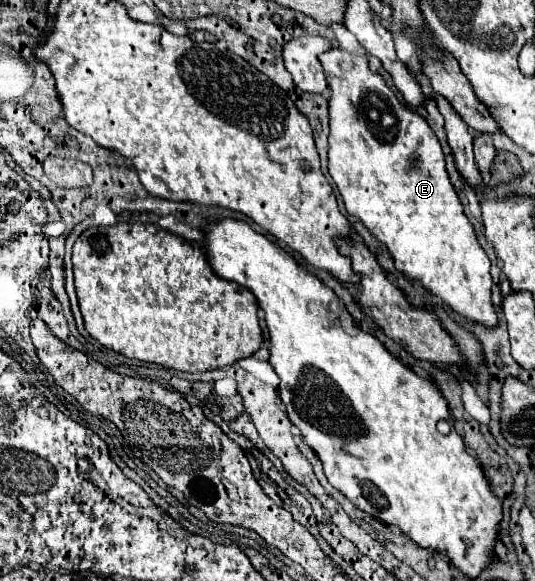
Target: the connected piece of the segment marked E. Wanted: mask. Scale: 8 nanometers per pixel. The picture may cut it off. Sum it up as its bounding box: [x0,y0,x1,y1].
[319,48,497,330]

